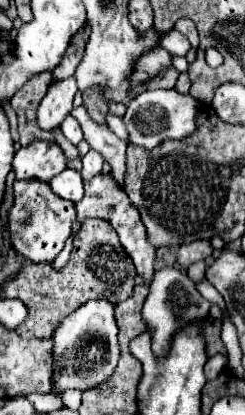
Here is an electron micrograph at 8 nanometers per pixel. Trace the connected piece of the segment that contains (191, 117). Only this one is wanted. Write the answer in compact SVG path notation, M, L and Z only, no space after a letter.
M156 89L144 91L134 101L130 101L126 109L126 127L130 133L130 143L140 145L144 149L154 149L164 139L184 139L196 129L196 115L200 111L200 103L190 95L180 95L174 89Z

